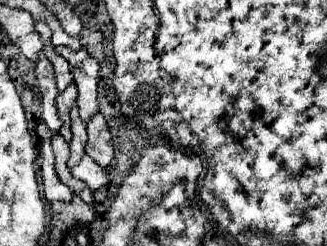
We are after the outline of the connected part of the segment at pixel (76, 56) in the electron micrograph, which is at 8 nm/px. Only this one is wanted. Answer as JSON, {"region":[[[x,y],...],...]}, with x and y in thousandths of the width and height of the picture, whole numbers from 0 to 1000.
{"region":[[[168,191],[180,224],[193,224],[211,264],[217,297],[229,313],[229,346],[242,362],[235,394],[235,435],[242,435],[242,476],[272,500],[272,476],[303,459],[297,427],[297,329],[303,329],[303,256],[260,207],[217,207],[211,191]]]}

